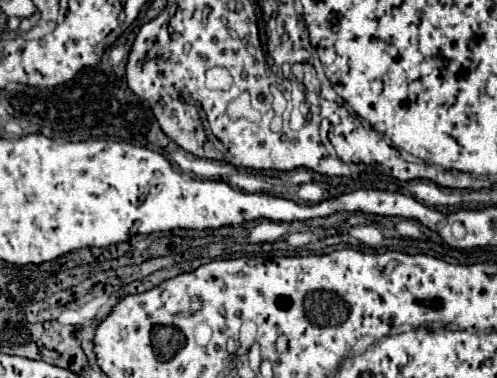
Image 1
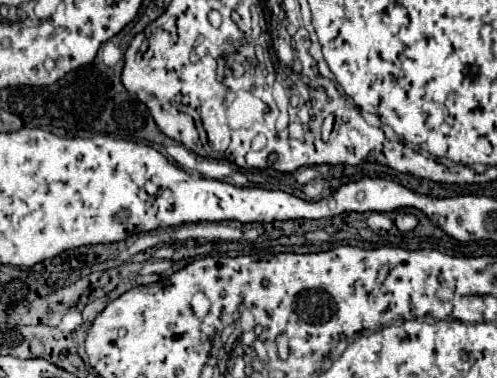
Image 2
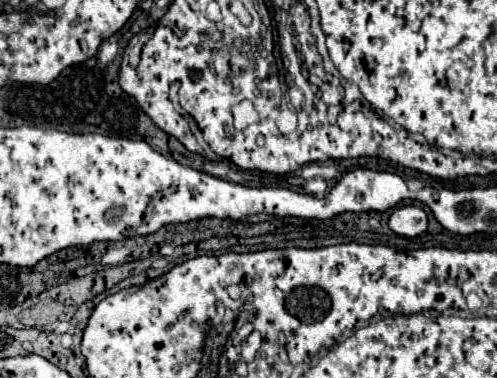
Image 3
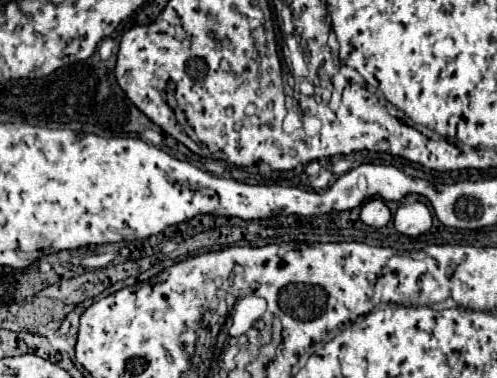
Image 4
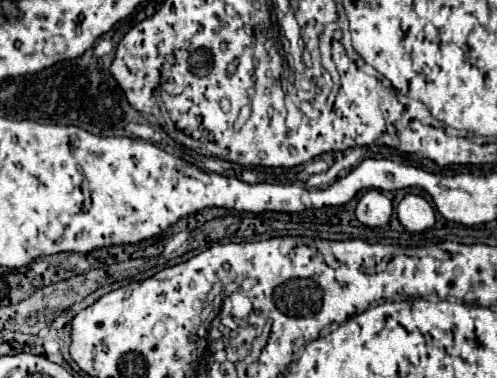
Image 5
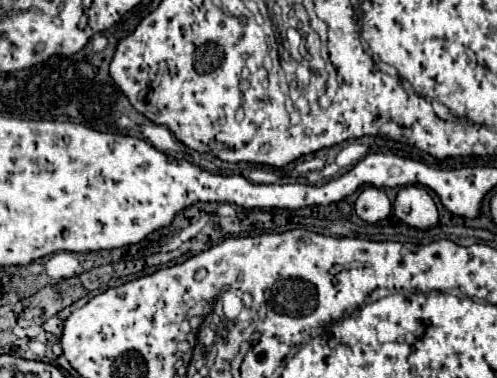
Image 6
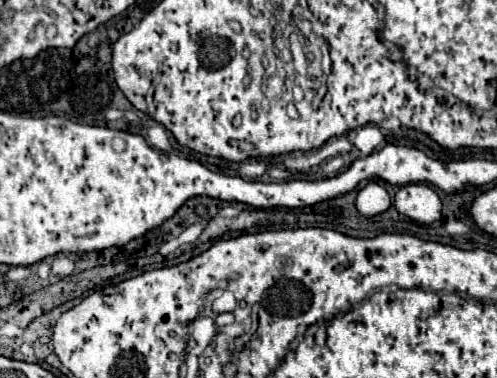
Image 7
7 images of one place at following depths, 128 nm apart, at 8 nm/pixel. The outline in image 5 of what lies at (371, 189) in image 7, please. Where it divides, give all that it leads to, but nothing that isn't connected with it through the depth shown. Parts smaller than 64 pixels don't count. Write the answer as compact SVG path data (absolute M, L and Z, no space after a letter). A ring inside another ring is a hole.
M368 190L356 206L356 218L364 226L384 226L392 216L392 202L380 190Z

